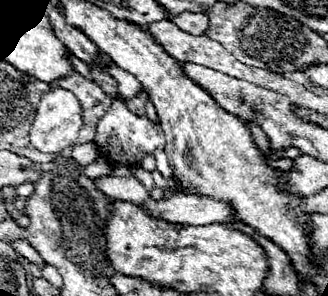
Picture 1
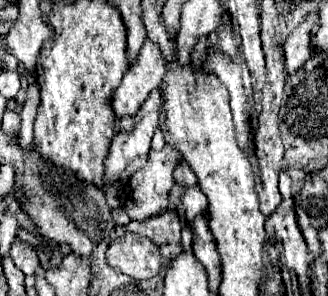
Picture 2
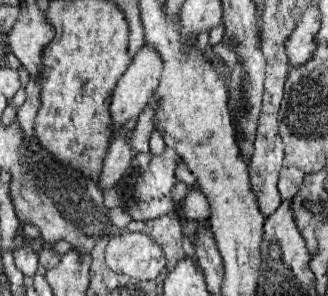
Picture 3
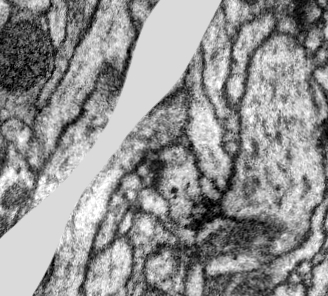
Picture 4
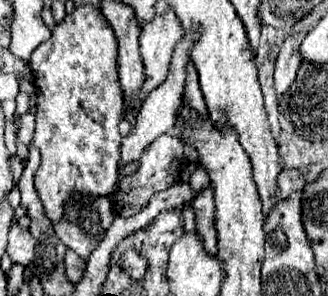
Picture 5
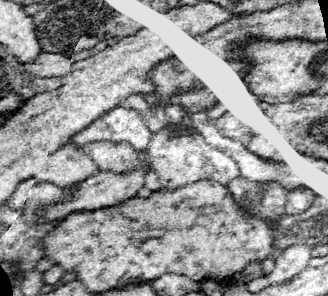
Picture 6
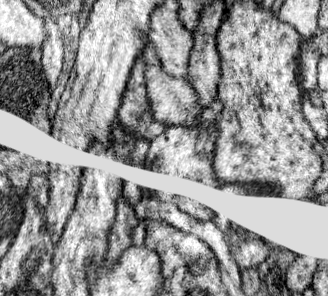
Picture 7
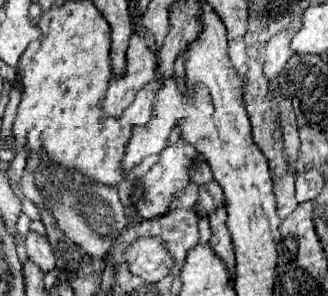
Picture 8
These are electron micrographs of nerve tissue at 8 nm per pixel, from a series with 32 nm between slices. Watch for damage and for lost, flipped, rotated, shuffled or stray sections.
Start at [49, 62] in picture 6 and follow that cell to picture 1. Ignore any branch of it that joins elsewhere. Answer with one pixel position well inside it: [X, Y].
[327, 75]

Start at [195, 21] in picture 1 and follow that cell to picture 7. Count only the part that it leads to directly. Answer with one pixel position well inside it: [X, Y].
[38, 185]

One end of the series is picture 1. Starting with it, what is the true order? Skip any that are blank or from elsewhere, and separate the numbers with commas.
1, 3, 2, 8, 4, 5, 7, 6

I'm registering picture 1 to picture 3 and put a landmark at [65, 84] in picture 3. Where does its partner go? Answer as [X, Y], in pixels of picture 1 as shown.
[166, 263]

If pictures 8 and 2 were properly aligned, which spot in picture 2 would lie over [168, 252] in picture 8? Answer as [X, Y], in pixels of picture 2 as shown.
[153, 253]

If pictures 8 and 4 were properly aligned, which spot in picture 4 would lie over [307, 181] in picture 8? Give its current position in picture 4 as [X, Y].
[18, 129]

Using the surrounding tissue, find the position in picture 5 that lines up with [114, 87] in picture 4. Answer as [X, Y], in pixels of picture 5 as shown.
[211, 110]

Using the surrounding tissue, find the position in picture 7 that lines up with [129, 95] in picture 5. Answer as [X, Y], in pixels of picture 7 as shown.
[209, 80]

